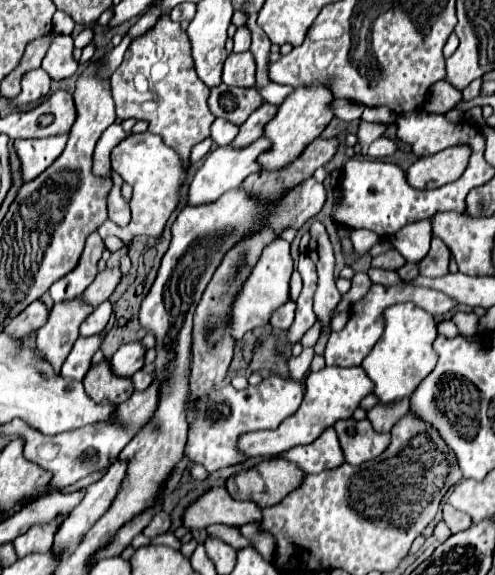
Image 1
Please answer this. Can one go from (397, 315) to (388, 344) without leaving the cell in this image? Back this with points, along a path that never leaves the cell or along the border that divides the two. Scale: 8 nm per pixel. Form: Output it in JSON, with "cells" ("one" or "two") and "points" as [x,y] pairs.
{"cells":"one","points":[[397,330]]}

